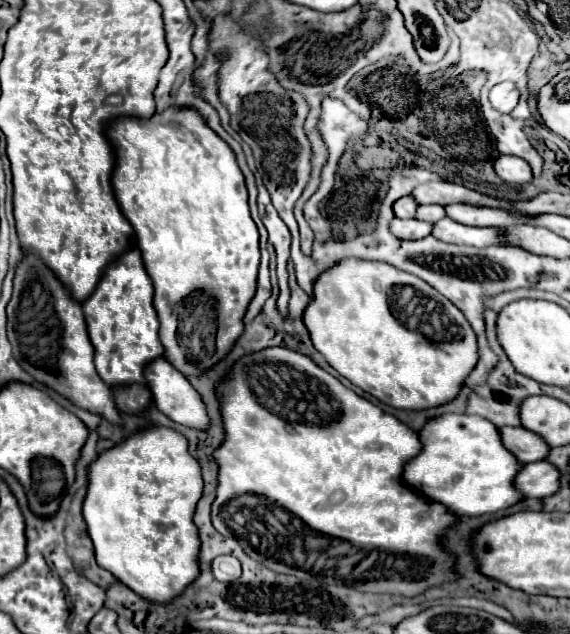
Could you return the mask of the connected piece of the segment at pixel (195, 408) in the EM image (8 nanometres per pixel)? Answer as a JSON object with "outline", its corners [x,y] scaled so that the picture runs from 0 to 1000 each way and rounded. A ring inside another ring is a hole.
{"outline":[[[277,565],[274,571],[260,574],[256,599],[260,599],[260,612],[270,625],[274,644],[284,653],[291,653],[302,666],[319,669],[337,678],[365,678],[368,675],[368,656],[361,650],[361,640],[358,640],[351,621],[344,615],[337,615],[333,603],[326,596],[316,596],[316,590],[309,590],[309,584],[302,584],[302,577],[295,577],[295,571],[288,571],[288,565]]]}

